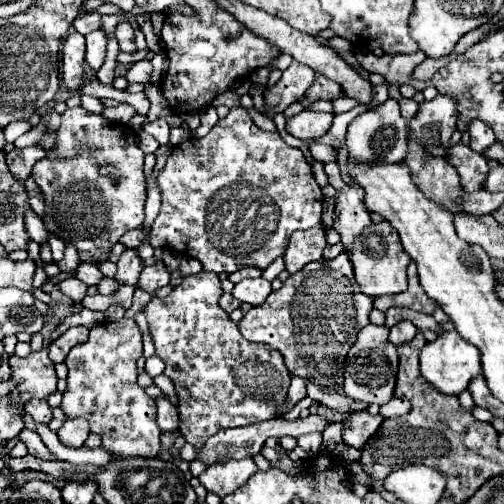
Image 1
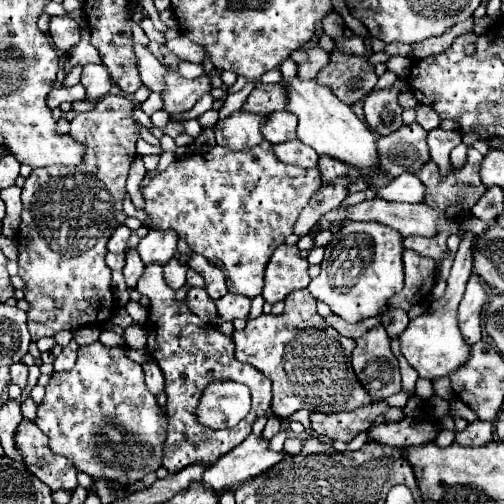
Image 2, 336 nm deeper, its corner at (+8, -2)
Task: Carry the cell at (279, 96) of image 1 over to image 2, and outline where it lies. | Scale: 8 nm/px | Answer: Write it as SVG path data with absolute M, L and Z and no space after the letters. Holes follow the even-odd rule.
M234 112L224 120L218 120L214 126L216 142L230 150L248 150L264 140L262 124L266 122L266 114L254 112Z

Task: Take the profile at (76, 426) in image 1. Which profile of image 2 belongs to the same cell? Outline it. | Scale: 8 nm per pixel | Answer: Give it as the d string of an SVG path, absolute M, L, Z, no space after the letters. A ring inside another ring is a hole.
M20 422L16 430L16 444L24 456L28 470L52 490L74 490L78 486L74 464L68 458L50 452L48 436L44 436L34 422Z

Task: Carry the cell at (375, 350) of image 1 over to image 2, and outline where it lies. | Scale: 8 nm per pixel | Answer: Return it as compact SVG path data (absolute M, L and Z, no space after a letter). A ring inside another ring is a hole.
M382 326L368 330L356 340L352 366L360 384L374 400L386 400L402 390L398 360L390 350L390 338Z

